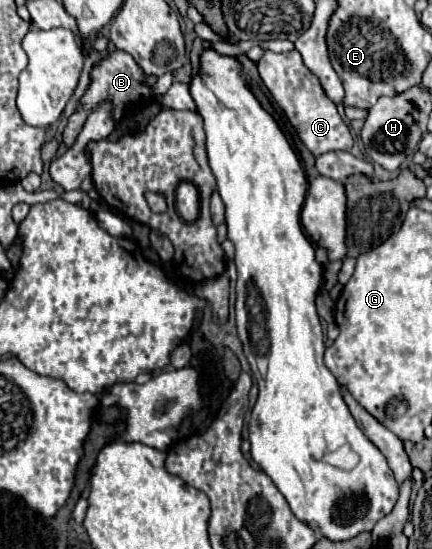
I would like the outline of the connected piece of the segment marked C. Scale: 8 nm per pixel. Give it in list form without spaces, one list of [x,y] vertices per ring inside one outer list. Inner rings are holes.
[[[267,50],[261,56],[261,60],[257,62],[257,68],[259,68],[259,76],[265,82],[265,86],[269,88],[271,96],[283,108],[285,116],[289,118],[291,126],[297,130],[303,144],[315,156],[325,154],[329,150],[349,150],[353,146],[353,138],[351,138],[347,124],[341,120],[335,104],[325,96],[317,76],[313,76],[313,72],[309,72],[309,68],[305,68],[301,54],[297,50],[283,52],[283,54],[275,54],[275,52]]]

